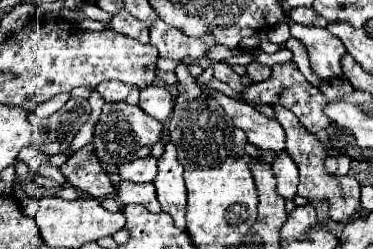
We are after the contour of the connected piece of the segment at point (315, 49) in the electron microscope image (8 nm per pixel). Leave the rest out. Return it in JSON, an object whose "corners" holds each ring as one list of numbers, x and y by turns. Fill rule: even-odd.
{"corners":[[288,20,288,24,290,24,290,34,298,38,302,44,306,44,310,66,316,76,320,76,322,80,332,80,342,76,340,60,346,52,342,40,326,32,326,28,306,28,292,20]]}

